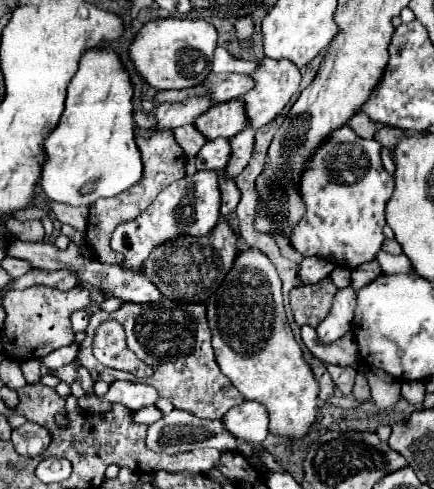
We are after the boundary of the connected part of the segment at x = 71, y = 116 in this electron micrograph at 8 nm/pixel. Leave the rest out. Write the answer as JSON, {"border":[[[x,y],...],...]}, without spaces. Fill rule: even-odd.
{"border":[[[91,48],[81,56],[79,70],[69,82],[65,112],[51,136],[45,140],[47,162],[41,172],[41,186],[55,202],[71,206],[91,206],[97,198],[111,198],[125,192],[143,176],[143,160],[135,142],[133,120],[133,84],[121,56],[111,48]]]}

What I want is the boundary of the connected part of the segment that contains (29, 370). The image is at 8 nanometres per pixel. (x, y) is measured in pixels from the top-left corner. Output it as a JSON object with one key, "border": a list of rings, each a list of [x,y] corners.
{"border":[[[31,358],[31,360],[26,361],[25,364],[20,366],[21,372],[23,372],[25,378],[41,378],[41,374],[39,374],[40,365],[40,359]]]}

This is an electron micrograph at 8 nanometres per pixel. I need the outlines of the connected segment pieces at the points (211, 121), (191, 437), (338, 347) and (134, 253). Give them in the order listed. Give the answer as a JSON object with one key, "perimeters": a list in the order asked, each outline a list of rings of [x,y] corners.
{"perimeters":[[[[241,98],[217,104],[195,120],[195,126],[203,132],[207,140],[215,140],[219,136],[231,138],[243,132],[247,124],[249,124],[249,118],[245,110],[245,102]]],[[[175,408],[173,412],[165,414],[159,422],[149,426],[149,430],[147,430],[147,446],[153,452],[165,452],[165,454],[203,450],[203,448],[215,448],[219,452],[231,452],[237,446],[237,438],[231,432],[227,432],[223,420],[205,420],[205,418],[193,416],[187,410]]],[[[301,326],[301,340],[309,348],[309,352],[325,364],[339,364],[339,366],[359,366],[359,350],[355,344],[353,334],[345,334],[333,344],[325,346],[317,340],[313,326]]],[[[199,170],[195,176],[185,176],[171,186],[167,186],[147,210],[143,210],[135,220],[119,224],[111,238],[111,248],[125,256],[123,266],[141,270],[143,260],[151,254],[153,248],[159,244],[179,236],[205,236],[211,228],[219,222],[221,206],[221,192],[217,188],[217,172],[215,170]]]]}

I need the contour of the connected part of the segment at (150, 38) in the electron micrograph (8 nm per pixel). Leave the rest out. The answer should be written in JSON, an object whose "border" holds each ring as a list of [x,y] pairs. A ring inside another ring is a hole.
{"border":[[[163,18],[147,22],[129,46],[135,68],[155,90],[183,90],[199,86],[211,74],[213,50],[217,46],[217,30],[205,20]]]}

